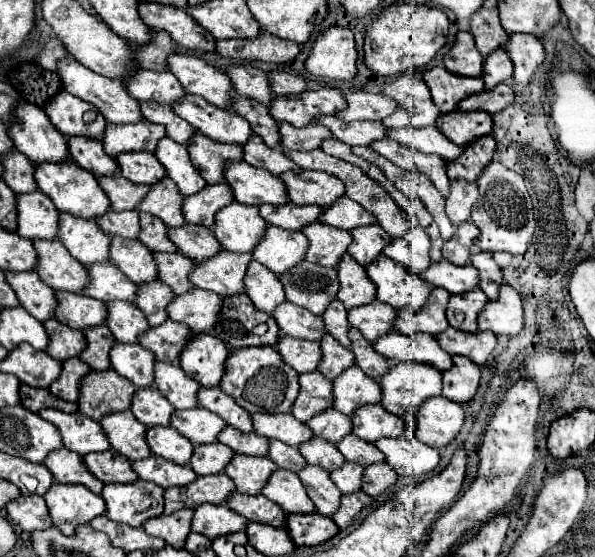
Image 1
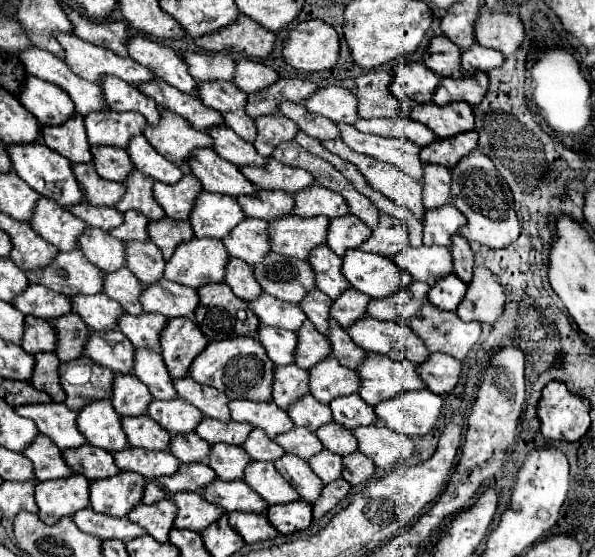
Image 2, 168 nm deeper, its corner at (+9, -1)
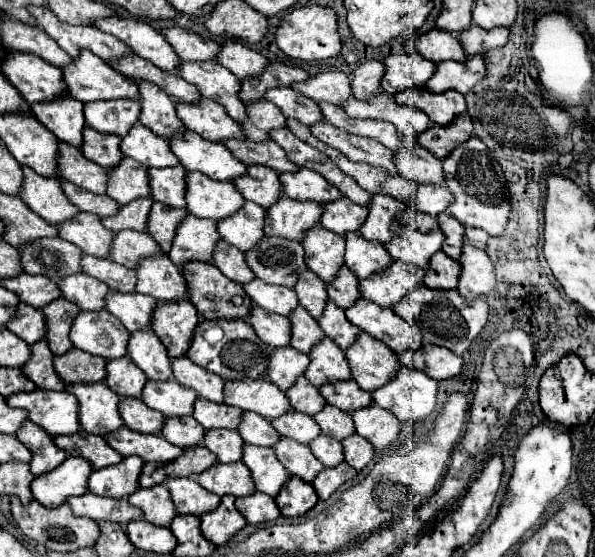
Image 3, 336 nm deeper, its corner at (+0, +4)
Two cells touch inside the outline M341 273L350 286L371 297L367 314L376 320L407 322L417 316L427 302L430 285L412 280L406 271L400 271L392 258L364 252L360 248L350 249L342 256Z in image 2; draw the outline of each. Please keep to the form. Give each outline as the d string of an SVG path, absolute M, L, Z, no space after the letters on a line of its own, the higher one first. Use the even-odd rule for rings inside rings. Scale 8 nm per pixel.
M360 248L346 251L342 260L341 273L349 285L371 299L390 296L412 281L411 275L400 271L392 258L364 252Z
M412 280L390 296L371 299L367 314L376 320L407 322L424 307L429 290L429 284Z

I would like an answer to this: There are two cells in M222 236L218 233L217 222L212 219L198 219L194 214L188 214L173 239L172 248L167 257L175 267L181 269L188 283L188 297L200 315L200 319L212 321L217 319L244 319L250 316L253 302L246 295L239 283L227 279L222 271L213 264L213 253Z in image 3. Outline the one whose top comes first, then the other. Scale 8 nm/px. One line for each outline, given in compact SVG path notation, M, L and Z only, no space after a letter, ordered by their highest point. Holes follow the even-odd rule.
M188 214L176 229L167 257L178 269L183 269L186 263L191 262L213 264L214 249L221 240L217 222L212 219L198 219L194 214Z
M204 262L186 263L181 269L188 283L188 297L200 315L200 319L212 321L217 319L244 319L250 316L253 302L246 295L239 283L227 279L214 264Z

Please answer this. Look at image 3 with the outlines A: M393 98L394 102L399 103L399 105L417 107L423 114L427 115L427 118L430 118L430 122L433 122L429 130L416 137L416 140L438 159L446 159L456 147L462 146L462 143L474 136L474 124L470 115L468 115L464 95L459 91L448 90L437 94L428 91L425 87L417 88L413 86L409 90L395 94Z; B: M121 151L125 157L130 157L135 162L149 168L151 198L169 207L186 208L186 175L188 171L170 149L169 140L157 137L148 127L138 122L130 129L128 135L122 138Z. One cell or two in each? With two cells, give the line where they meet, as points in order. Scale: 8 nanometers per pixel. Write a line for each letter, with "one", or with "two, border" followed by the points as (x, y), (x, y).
A: two, border (466, 112), (463, 111), (449, 125), (433, 124)
B: two, border (179, 164), (164, 166), (149, 168)

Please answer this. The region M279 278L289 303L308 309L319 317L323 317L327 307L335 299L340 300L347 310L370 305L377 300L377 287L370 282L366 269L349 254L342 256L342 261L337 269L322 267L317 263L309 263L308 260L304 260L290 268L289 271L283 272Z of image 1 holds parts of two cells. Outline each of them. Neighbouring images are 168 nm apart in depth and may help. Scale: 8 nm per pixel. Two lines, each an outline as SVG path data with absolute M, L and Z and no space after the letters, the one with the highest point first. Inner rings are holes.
M349 254L342 256L337 272L340 282L337 299L347 310L370 305L377 300L377 287L370 282L366 269Z
M304 260L279 276L286 300L323 317L330 303L337 299L340 282L337 269Z

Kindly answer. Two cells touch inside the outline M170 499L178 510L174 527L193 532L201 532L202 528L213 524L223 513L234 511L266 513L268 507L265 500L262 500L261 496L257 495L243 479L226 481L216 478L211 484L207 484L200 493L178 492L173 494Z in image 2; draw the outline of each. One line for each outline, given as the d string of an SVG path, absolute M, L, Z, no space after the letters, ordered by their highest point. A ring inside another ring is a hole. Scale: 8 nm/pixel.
M216 478L200 492L204 500L223 508L225 513L234 511L266 513L267 503L245 481Z
M178 492L171 496L171 501L177 506L177 516L174 527L201 532L219 519L225 510L204 500L198 492Z

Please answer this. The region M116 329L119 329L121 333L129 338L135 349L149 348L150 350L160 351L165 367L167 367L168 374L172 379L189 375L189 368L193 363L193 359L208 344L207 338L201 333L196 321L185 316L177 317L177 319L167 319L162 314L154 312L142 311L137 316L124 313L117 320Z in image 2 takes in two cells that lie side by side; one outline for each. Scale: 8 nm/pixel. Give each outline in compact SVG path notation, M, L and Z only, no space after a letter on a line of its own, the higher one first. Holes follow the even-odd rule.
M142 311L137 316L126 313L121 315L116 329L129 338L135 349L160 351L160 335L165 325L168 325L168 319L162 314Z
M185 316L168 319L160 335L160 353L172 379L189 375L193 359L205 349L208 340L194 319Z

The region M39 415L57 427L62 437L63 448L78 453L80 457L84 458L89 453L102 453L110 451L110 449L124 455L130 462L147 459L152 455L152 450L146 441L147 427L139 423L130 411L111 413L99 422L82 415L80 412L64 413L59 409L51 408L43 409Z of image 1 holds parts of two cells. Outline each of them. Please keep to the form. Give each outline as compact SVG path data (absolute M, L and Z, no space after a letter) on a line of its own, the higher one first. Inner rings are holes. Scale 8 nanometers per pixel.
M49 408L43 409L39 415L57 427L63 448L78 453L80 457L112 449L100 423L80 412L64 413L59 409Z
M130 411L111 413L99 421L114 451L130 462L147 459L152 450L146 441L147 427L139 423Z

